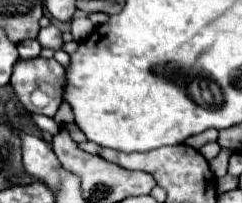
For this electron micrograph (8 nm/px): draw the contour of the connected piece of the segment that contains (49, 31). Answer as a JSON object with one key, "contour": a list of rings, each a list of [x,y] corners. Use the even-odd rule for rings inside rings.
{"contour":[[[49,25],[49,27],[45,27],[45,29],[41,29],[39,31],[39,37],[37,37],[37,41],[41,43],[41,47],[47,47],[47,49],[51,49],[51,51],[55,51],[55,57],[57,57],[57,61],[67,69],[69,67],[69,59],[61,59],[61,55],[65,53],[63,51],[63,37],[61,37],[61,31],[57,29],[57,27],[53,27],[53,25]]]}

